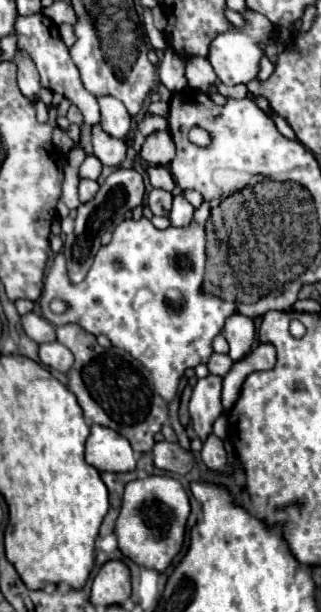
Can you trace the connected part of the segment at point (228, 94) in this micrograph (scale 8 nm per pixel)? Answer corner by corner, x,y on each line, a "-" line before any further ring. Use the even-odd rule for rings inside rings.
217,82
217,92
223,94
225,98
245,98
245,96
247,96
247,88
245,88
245,84
225,86
223,82

